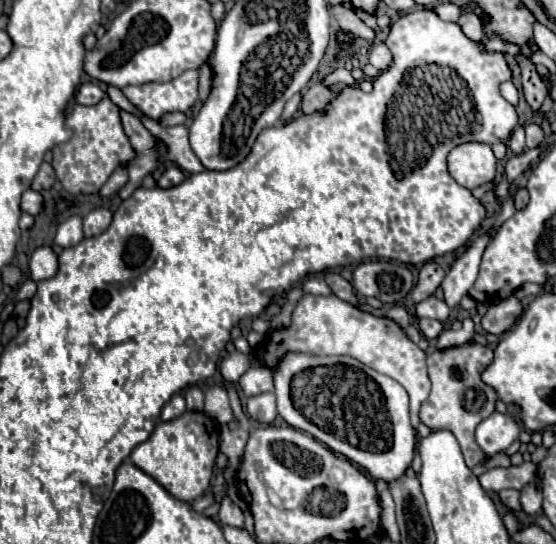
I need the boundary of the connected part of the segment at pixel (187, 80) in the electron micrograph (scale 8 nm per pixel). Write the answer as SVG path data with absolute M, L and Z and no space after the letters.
M186 70L162 84L126 86L124 96L152 120L160 120L168 112L186 112L198 100L198 70Z

